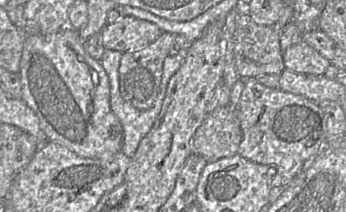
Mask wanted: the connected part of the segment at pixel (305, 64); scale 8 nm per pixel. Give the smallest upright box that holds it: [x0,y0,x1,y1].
[283,42,330,75]

